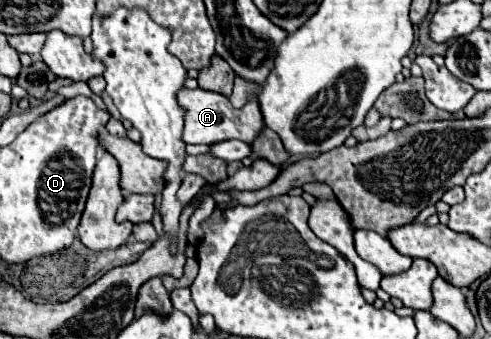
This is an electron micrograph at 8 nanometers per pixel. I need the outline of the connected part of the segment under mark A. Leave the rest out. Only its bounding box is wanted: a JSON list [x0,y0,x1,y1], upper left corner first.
[177,89,265,145]

